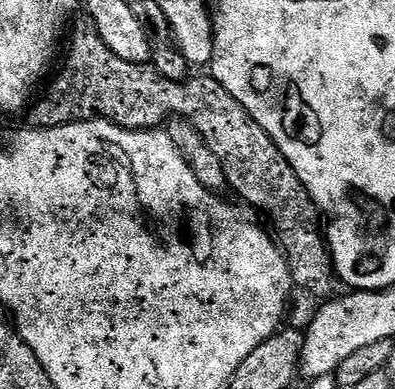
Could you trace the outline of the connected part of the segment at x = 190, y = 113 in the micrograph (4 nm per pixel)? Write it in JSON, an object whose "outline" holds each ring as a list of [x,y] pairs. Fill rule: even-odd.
{"outline":[[[84,19],[76,25],[70,58],[63,63],[58,78],[45,86],[46,94],[29,106],[29,128],[51,129],[77,121],[105,119],[123,129],[157,130],[171,119],[191,121],[220,158],[227,186],[234,188],[242,196],[239,198],[261,214],[272,229],[274,224],[273,232],[286,254],[295,286],[322,297],[318,299],[329,298],[335,292],[336,274],[334,258],[326,244],[323,218],[312,195],[300,183],[300,175],[292,171],[292,163],[284,159],[268,131],[248,115],[245,107],[213,75],[194,75],[182,83],[174,82],[150,63],[128,63],[128,59],[117,57],[94,21]]]}

